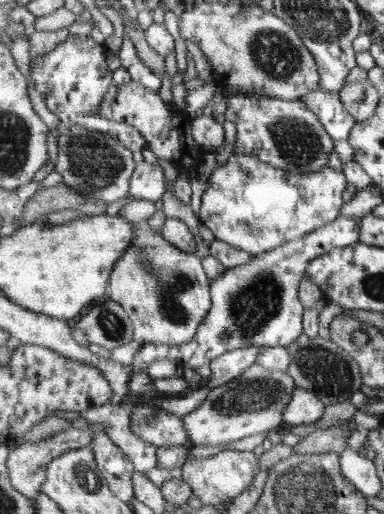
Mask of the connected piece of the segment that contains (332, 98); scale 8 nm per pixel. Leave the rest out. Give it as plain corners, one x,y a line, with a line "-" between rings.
320,86
300,100
319,117
333,139
348,140
357,122
355,117
345,110
339,94
327,92

